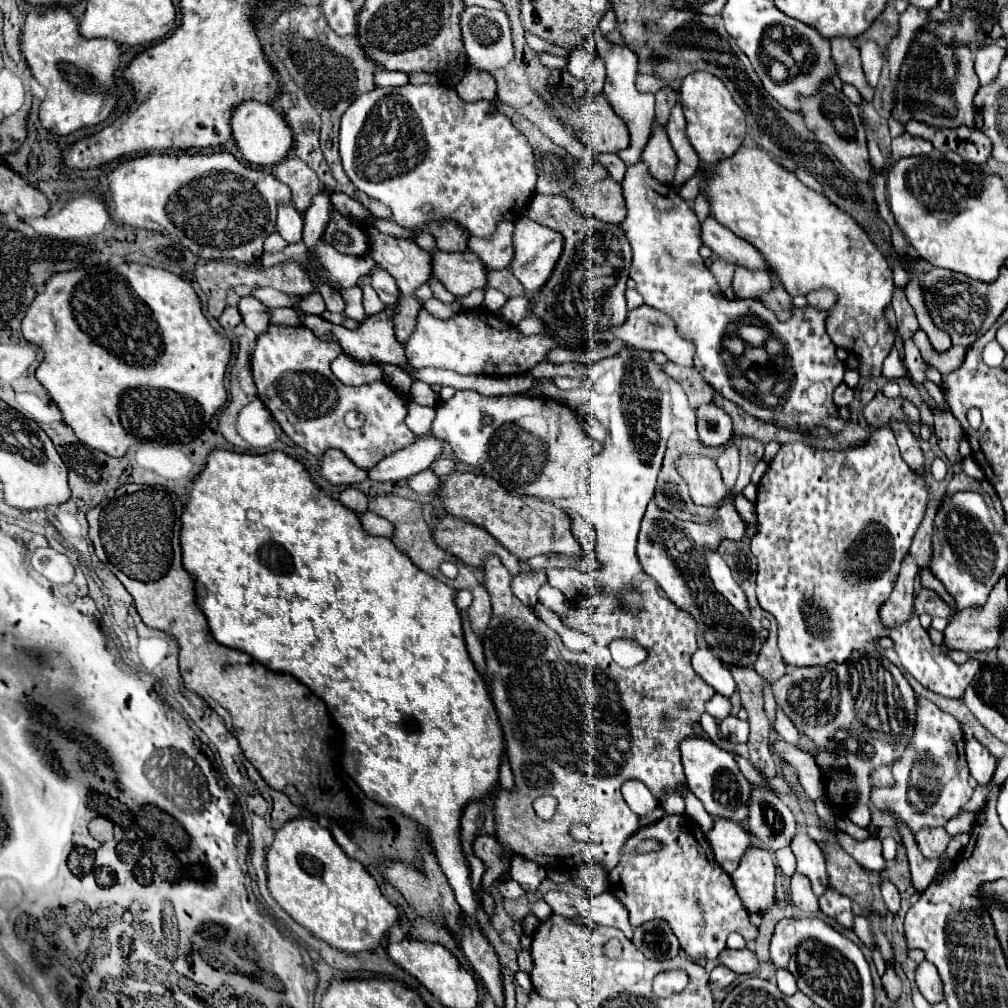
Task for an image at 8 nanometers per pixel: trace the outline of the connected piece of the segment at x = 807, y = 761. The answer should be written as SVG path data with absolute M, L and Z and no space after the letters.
M778 741L773 747L781 759L796 768L799 782L809 799L815 801L824 795L823 780L811 755L785 741Z

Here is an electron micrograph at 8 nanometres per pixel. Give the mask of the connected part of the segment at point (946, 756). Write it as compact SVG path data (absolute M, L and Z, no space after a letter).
M918 697L916 733L906 747L902 759L892 765L892 775L896 781L892 789L872 791L870 795L872 803L878 809L894 813L902 821L906 821L912 831L920 831L920 827L946 825L946 821L958 815L972 797L960 723L952 715L938 709L932 701Z

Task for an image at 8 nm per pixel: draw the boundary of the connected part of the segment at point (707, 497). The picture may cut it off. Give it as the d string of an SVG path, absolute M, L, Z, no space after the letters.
M680 455L676 459L678 475L686 481L690 497L696 505L718 505L728 493L722 483L716 461L700 455Z

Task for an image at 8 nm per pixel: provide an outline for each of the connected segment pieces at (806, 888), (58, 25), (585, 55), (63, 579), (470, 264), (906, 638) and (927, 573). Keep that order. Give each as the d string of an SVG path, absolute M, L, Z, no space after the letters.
M798 873L792 875L792 881L790 881L790 897L792 897L792 903L800 911L804 911L804 913L818 911L818 897L812 893L810 881Z
M50 7L46 13L30 11L26 15L26 23L22 29L22 53L26 63L34 75L34 79L46 89L46 97L40 103L38 117L44 129L56 135L70 135L76 129L92 127L102 123L116 105L116 91L114 91L114 71L120 61L118 43L110 39L84 39L78 33L78 21L64 9L64 7Z
M580 47L580 49L574 49L574 51L570 51L570 55L568 55L566 71L568 71L572 77L584 81L586 75L588 75L588 67L590 67L592 59L594 59L594 55L588 53L586 49L582 49L582 47Z
M52 547L36 549L32 553L32 567L52 583L70 583L74 577L70 559L64 553L54 551Z
M434 251L432 277L436 277L454 297L466 297L470 291L486 287L486 269L474 253Z
M916 615L910 617L906 623L902 623L902 627L896 627L896 629L888 631L886 635L890 635L890 637L894 639L894 649L896 649L898 657L900 657L900 663L906 667L906 671L908 671L916 681L920 681L926 689L930 689L930 691L934 691L934 693L940 693L940 695L944 695L944 697L960 699L962 693L964 693L964 689L970 685L972 677L976 675L976 671L982 667L982 663L980 663L978 659L974 659L974 657L970 657L970 659L968 659L966 663L962 663L962 665L956 665L956 663L948 657L946 649L944 649L942 645L936 647L936 645L930 641L928 631L922 629L922 625L920 625L920 621L918 621Z
M920 569L920 583L922 583L922 587L926 587L926 589L934 589L950 607L954 607L952 597L948 595L948 591L944 589L944 585L934 577L934 573L932 573L930 569Z

